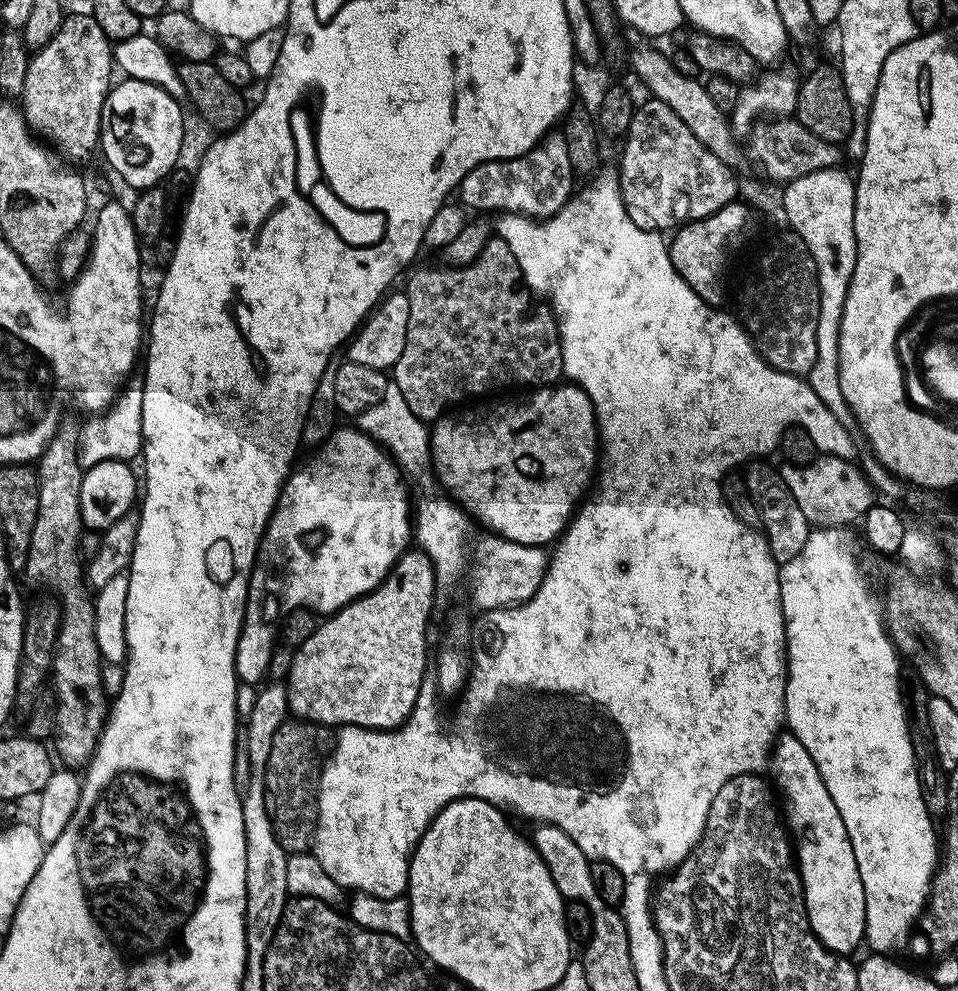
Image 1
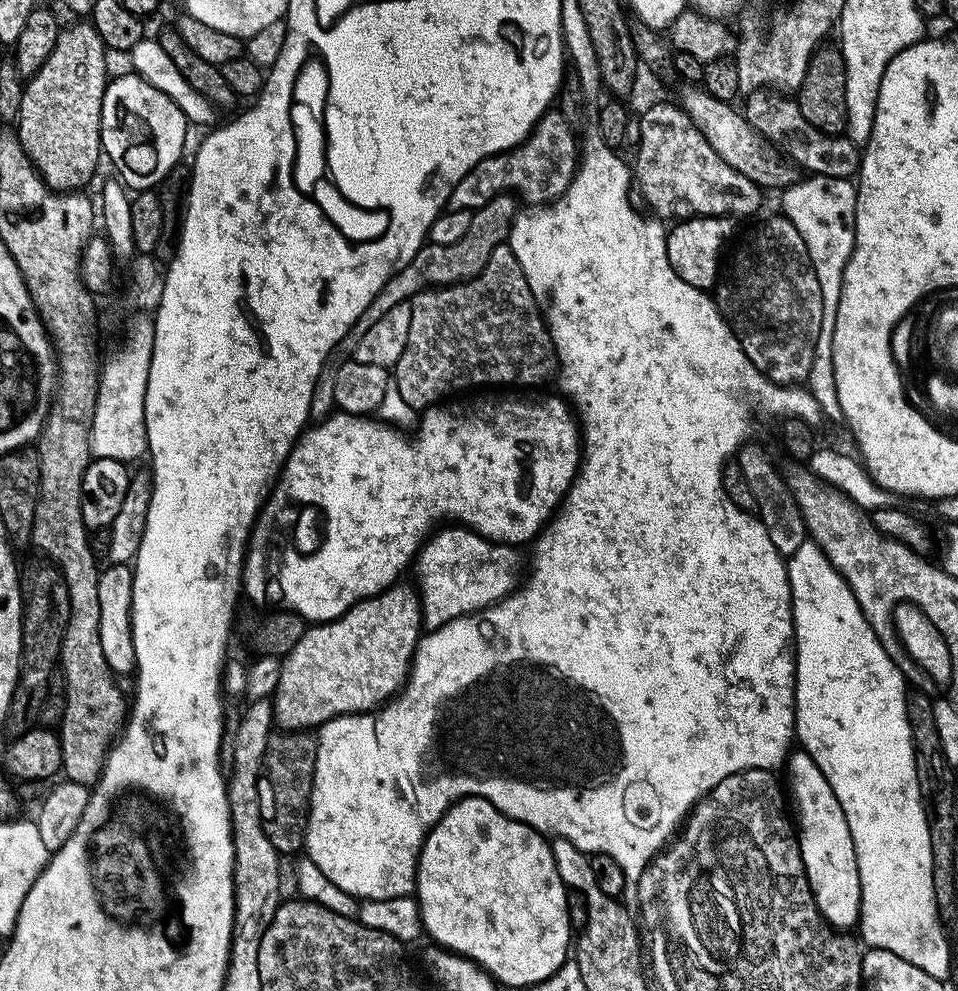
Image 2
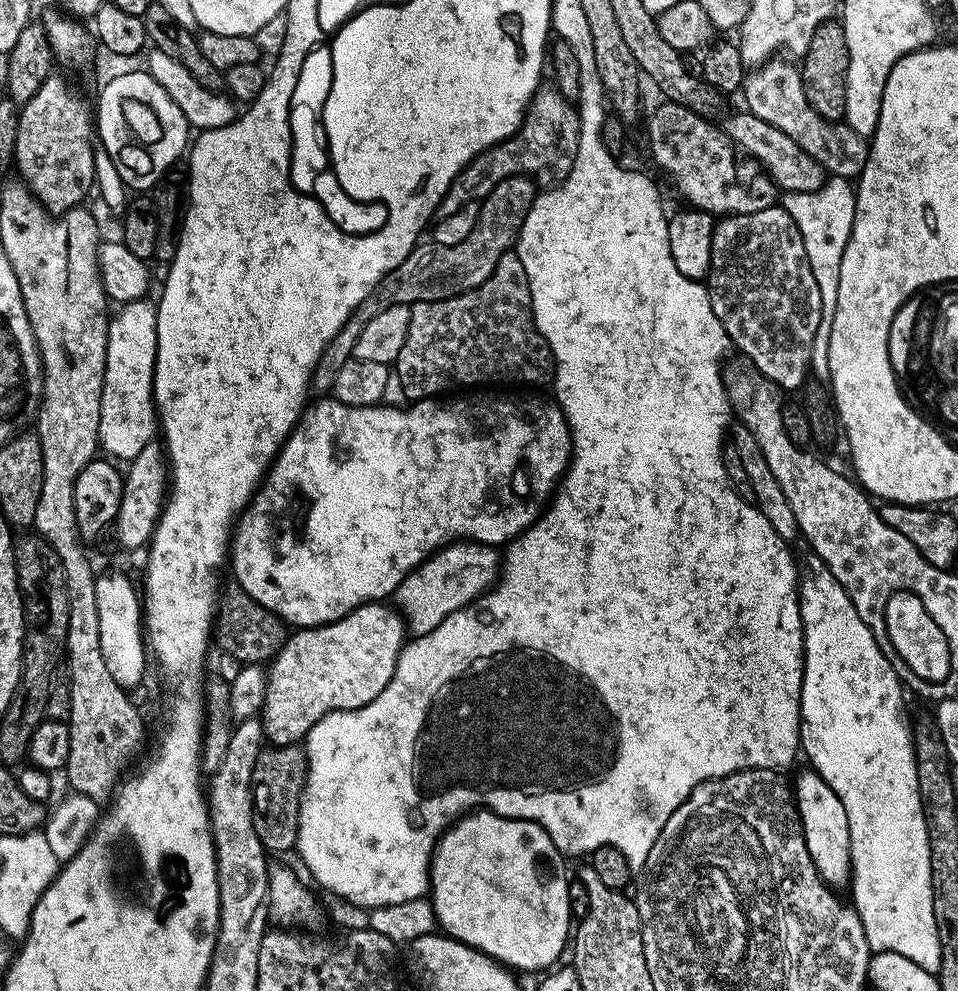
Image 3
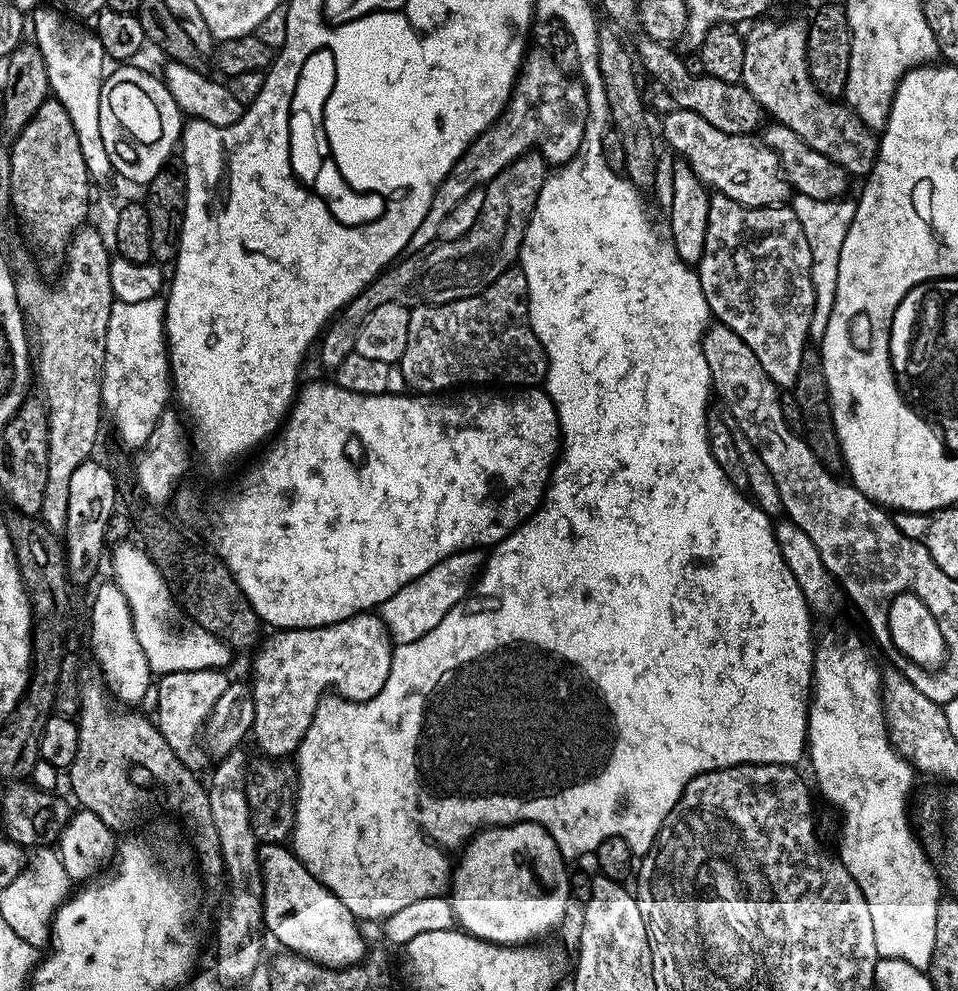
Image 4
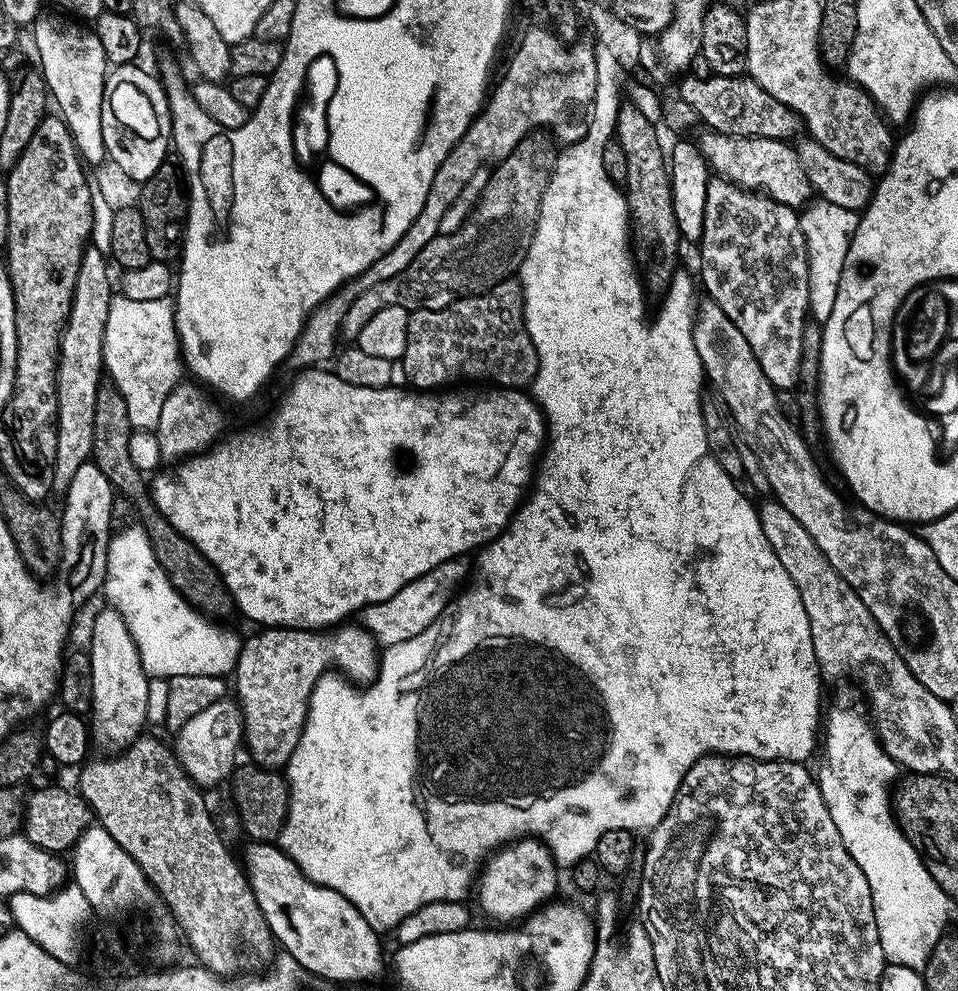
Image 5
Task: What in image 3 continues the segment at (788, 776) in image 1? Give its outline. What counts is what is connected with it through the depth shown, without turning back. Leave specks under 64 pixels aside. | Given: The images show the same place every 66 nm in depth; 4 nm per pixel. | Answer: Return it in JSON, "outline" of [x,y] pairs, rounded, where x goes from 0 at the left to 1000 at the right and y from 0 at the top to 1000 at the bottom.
{"outline":[[[840,777],[829,787],[829,810],[835,819],[835,832],[839,839],[841,858],[846,858],[846,866],[860,887],[860,891],[870,898],[884,893],[889,887],[887,834],[884,829],[882,814],[875,801],[856,782],[847,777]]]}

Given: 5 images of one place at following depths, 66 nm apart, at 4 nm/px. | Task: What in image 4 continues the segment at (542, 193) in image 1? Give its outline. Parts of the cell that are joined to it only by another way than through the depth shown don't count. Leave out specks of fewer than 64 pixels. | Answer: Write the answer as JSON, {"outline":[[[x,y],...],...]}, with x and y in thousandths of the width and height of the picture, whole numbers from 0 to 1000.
{"outline":[[[552,51],[526,114],[485,151],[470,176],[466,176],[461,188],[457,188],[453,196],[453,204],[449,204],[449,212],[445,212],[445,220],[441,220],[441,228],[436,228],[432,240],[428,240],[426,254],[444,253],[456,241],[461,220],[466,220],[486,196],[504,191],[548,153],[563,153],[576,168],[595,163],[608,147],[613,126],[614,96],[609,84],[600,76],[585,73],[571,51]]]}

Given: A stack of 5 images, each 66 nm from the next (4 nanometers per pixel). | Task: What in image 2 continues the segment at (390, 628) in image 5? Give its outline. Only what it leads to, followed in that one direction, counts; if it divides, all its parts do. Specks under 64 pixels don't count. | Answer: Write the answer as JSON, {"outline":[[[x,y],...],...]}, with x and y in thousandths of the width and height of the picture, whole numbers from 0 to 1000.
{"outline":[[[463,531],[448,540],[432,566],[442,633],[460,634],[474,624],[494,621],[531,600],[545,581],[539,557],[535,550],[518,549],[483,531]]]}

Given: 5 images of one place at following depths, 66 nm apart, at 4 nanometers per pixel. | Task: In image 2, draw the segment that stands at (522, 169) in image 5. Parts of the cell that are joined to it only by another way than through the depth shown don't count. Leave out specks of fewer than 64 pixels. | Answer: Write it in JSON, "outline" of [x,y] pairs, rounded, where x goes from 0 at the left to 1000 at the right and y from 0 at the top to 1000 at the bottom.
{"outline":[[[538,197],[517,198],[511,204],[507,204],[507,208],[493,214],[491,232],[486,232],[486,236],[482,236],[482,240],[478,240],[478,244],[470,244],[470,248],[444,245],[419,274],[412,274],[405,282],[403,289],[399,289],[399,293],[395,293],[395,301],[390,301],[390,305],[386,309],[382,309],[382,313],[378,313],[378,321],[374,321],[374,325],[370,325],[370,329],[361,337],[361,341],[357,341],[354,353],[344,356],[340,361],[340,365],[336,369],[336,377],[332,377],[332,385],[328,385],[328,402],[324,402],[324,421],[327,425],[333,426],[347,419],[351,412],[349,406],[351,378],[357,368],[365,362],[364,357],[372,352],[374,345],[378,345],[382,333],[386,333],[386,329],[390,329],[390,325],[395,325],[395,321],[399,321],[399,317],[403,317],[403,313],[407,313],[407,309],[415,309],[429,304],[431,299],[442,295],[448,289],[461,291],[465,287],[481,287],[497,280],[507,268],[511,256],[516,256],[519,248],[529,243],[530,234],[534,230],[540,213],[541,202]]]}

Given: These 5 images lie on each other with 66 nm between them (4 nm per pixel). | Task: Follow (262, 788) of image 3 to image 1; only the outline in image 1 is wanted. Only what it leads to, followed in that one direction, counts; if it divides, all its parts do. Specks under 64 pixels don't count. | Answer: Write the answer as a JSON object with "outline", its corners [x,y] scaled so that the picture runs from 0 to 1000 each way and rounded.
{"outline":[[[302,725],[294,729],[294,733],[290,733],[282,749],[282,765],[278,765],[276,782],[278,821],[282,823],[286,846],[290,846],[302,862],[320,861],[328,852],[330,806],[334,796],[336,760],[344,751],[342,739],[339,732],[330,731],[327,727]]]}

